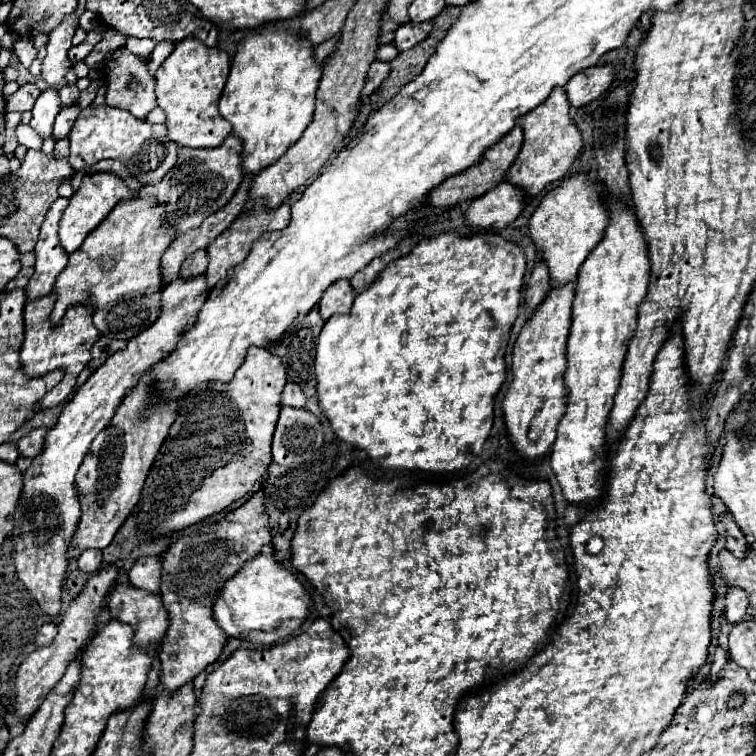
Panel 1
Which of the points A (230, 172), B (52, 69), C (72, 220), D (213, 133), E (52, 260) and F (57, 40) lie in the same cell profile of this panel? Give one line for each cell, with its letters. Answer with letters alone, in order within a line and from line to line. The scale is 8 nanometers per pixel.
A
B F
C
D
E

